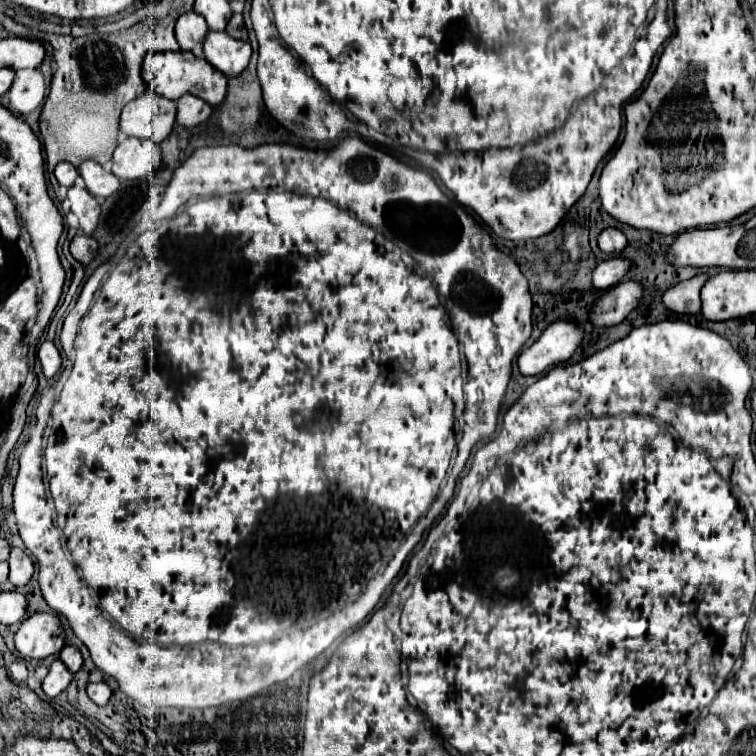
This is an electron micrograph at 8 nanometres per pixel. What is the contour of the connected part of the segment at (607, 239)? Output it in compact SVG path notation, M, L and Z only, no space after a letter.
M604 229L598 237L598 245L608 255L620 255L626 247L626 237L618 229Z

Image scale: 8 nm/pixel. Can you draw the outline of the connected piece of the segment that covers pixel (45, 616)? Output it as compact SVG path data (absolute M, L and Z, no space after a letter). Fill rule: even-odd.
M34 613L20 623L14 641L22 657L44 659L64 647L64 629L54 613Z

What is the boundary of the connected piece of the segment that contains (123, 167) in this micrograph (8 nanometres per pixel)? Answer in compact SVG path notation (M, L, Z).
M126 137L114 149L112 173L118 179L140 179L156 171L160 165L160 149L156 143Z

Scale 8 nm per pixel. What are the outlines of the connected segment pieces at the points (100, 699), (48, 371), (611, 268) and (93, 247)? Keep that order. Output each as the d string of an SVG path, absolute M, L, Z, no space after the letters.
M90 683L88 689L86 689L86 693L88 693L88 697L96 705L106 705L108 699L110 699L110 695L112 695L112 691L110 691L110 687L106 683Z
M44 341L44 343L40 345L40 349L38 349L38 357L40 357L40 363L42 363L44 375L46 375L48 379L52 379L52 377L58 373L60 363L62 363L56 345L54 345L52 341Z
M608 259L604 263L600 263L594 271L592 271L592 287L594 289L608 289L616 283L620 283L620 279L624 277L624 273L630 269L630 263L624 259Z
M76 235L70 243L70 253L82 265L88 265L92 261L92 257L96 255L96 251L98 251L98 243L94 237L88 237L88 235Z

